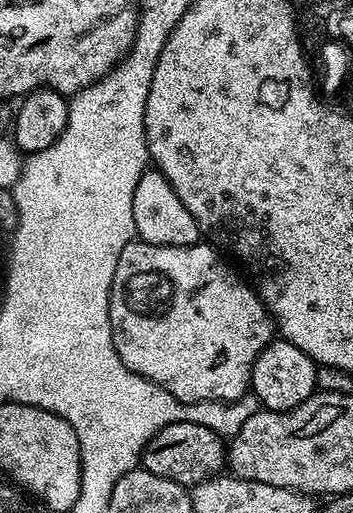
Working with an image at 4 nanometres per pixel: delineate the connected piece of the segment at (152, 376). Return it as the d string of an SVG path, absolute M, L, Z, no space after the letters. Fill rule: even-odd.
M132 242L125 246L125 250L121 250L121 258L117 258L117 270L113 274L109 318L111 319L113 342L121 362L125 362L125 366L129 366L129 370L141 374L147 380L152 380L154 384L165 390L169 390L169 394L173 394L173 398L177 398L183 404L196 404L206 400L226 402L246 395L251 386L253 362L257 362L257 354L261 354L261 350L265 350L265 346L273 339L273 321L259 293L248 281L246 284L218 254L220 255L207 242L190 244L189 246L157 246L146 242Z

